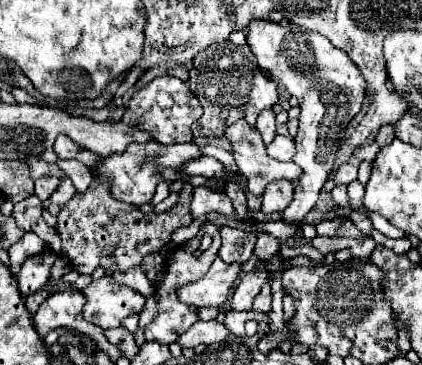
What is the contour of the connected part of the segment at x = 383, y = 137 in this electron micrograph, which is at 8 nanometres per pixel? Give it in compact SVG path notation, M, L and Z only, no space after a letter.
M391 124L381 126L381 128L379 128L379 132L375 134L375 142L377 142L379 146L387 146L393 138L395 138L395 134L393 134L393 126L391 126Z

